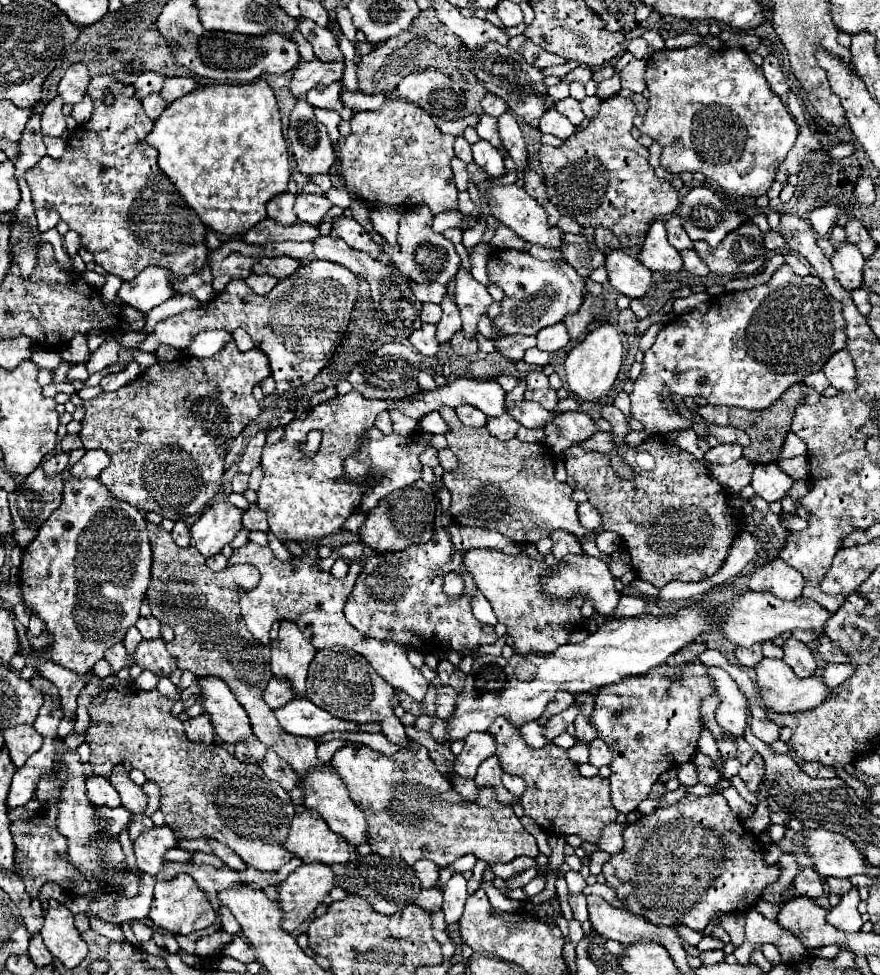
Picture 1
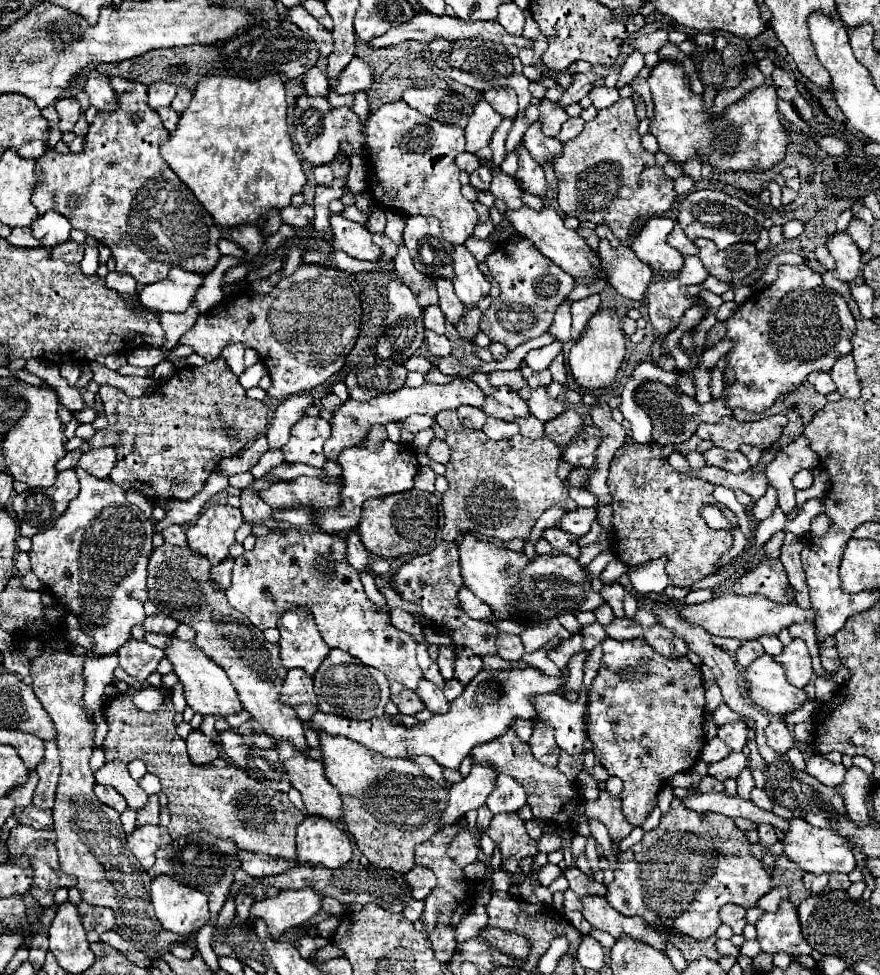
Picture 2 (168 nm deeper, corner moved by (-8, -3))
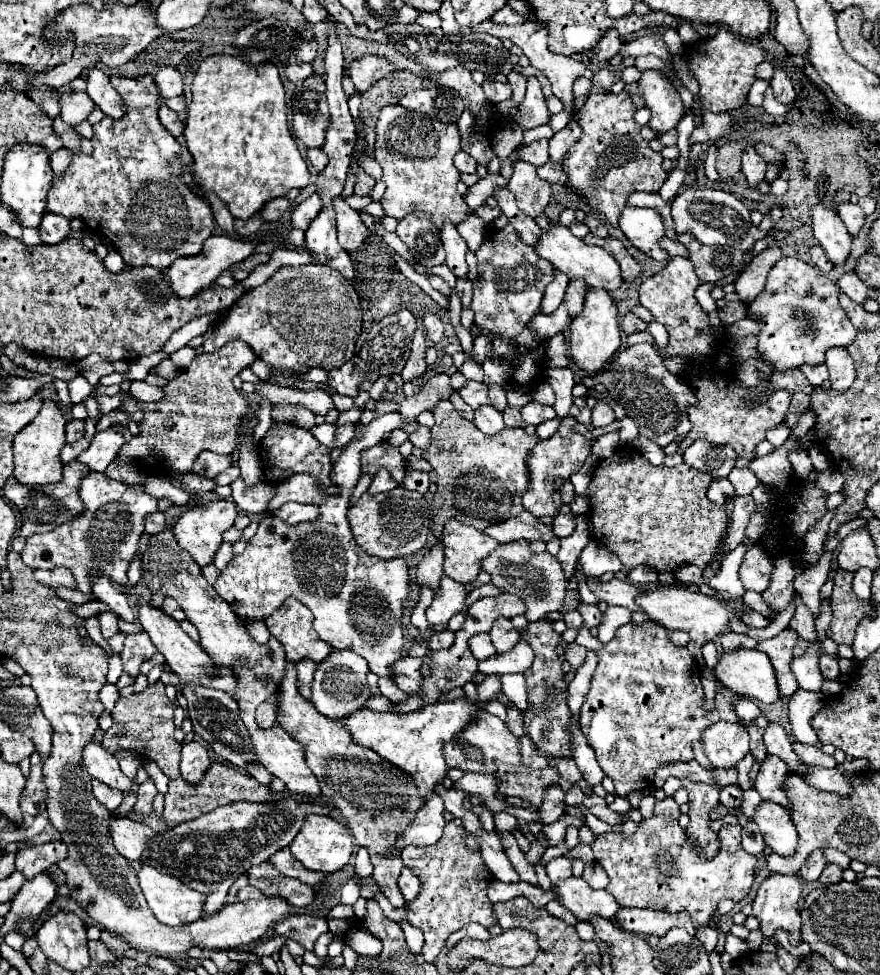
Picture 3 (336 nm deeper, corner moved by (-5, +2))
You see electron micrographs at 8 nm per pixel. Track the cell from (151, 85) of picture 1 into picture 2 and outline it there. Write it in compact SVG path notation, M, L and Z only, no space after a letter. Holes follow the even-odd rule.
M156 81L148 87L148 107L160 109L160 107L170 107L172 99L176 97L178 87L166 81Z

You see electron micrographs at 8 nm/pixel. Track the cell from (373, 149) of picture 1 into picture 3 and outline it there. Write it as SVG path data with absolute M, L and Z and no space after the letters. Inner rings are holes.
M393 104L381 110L375 134L375 158L383 168L381 180L387 186L381 200L385 214L401 220L403 216L421 210L433 218L437 228L443 228L445 220L459 226L469 218L471 208L457 192L459 170L453 164L453 156L461 150L461 134L457 124L439 122L423 112Z

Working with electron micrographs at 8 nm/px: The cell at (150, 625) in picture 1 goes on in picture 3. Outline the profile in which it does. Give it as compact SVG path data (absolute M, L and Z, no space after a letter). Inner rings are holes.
M165 598L163 600L163 604L161 604L161 610L165 612L165 614L169 614L169 616L173 616L177 622L181 622L181 620L185 620L185 614L183 614L183 610L181 610L181 606L177 604L177 602L173 602L171 598Z

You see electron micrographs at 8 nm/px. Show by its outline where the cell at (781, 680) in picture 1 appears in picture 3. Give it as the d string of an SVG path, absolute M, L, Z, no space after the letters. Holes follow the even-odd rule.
M759 650L725 652L715 668L717 678L735 694L775 704L781 694L769 656Z

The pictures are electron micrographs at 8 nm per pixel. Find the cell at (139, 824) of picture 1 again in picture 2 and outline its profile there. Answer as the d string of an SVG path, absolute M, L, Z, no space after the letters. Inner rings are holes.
M150 795L150 797L148 797L148 803L138 811L136 823L138 823L138 825L144 825L144 823L158 825L158 811L160 811L158 795Z

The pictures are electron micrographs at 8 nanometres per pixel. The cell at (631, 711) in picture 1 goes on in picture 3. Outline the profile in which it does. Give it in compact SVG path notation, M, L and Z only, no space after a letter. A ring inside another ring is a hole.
M629 622L607 644L601 644L583 626L575 642L599 656L591 688L581 706L581 730L595 750L603 774L615 782L621 798L649 788L659 766L693 760L691 744L699 742L703 730L713 722L737 720L731 702L739 696L727 688L717 690L713 712L701 708L701 670L687 648L677 648L669 642L667 630L659 624Z

